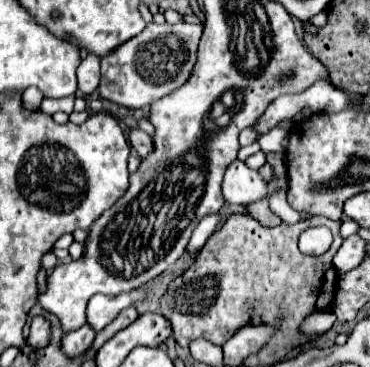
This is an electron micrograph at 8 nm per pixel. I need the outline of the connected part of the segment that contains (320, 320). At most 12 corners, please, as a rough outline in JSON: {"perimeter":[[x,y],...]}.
{"perimeter":[[312,313],[304,333],[324,333],[336,321],[334,313]]}

